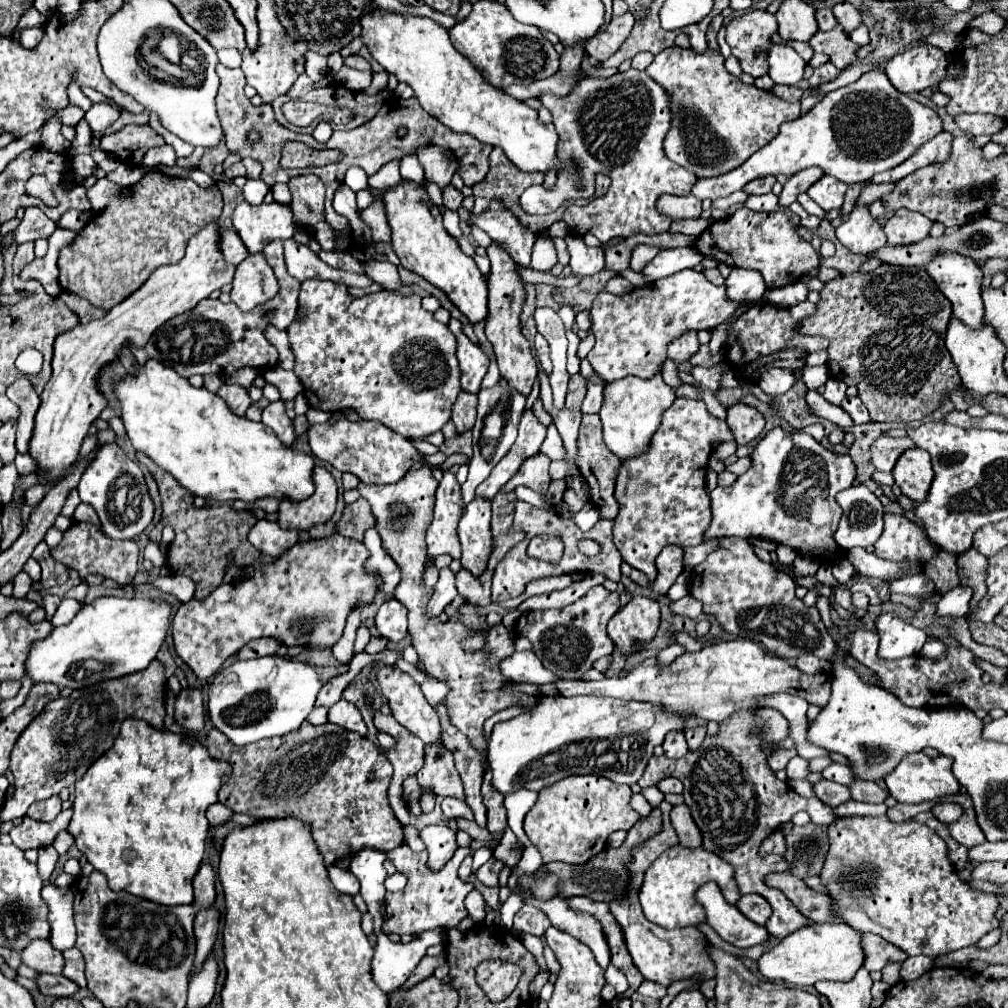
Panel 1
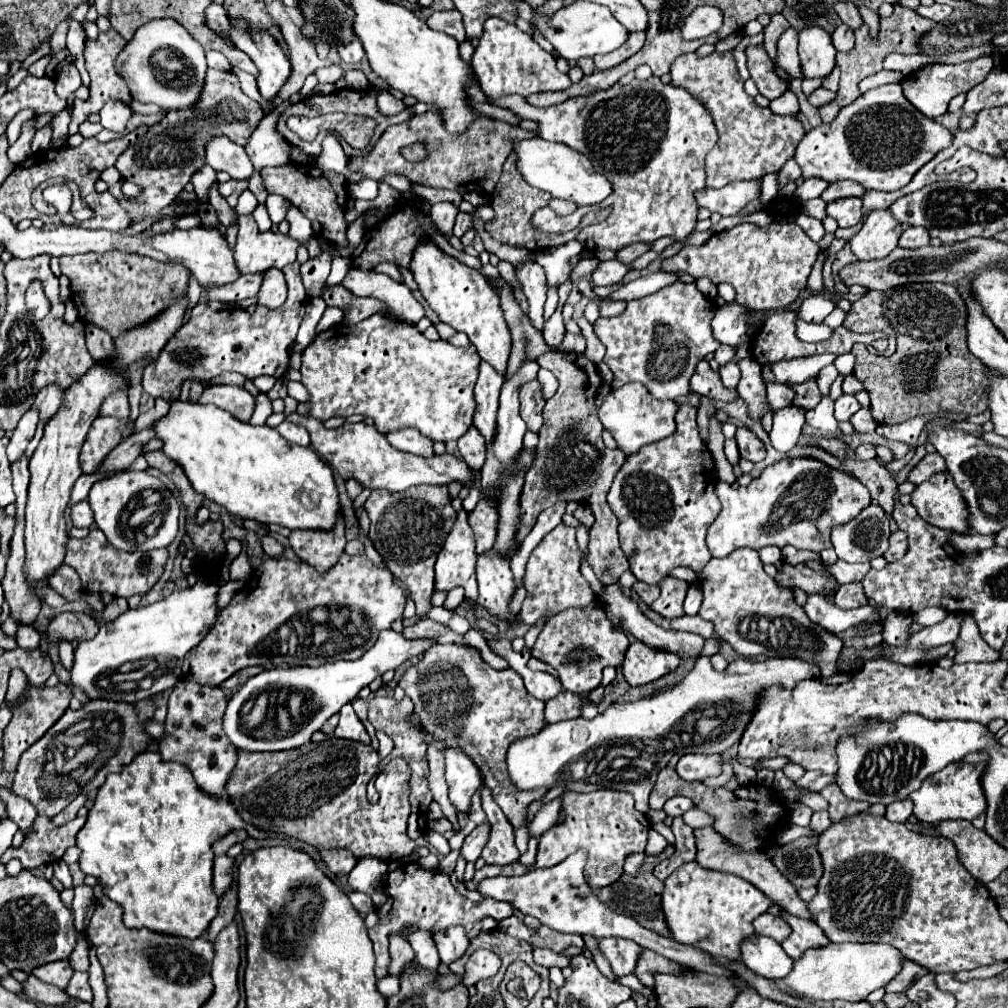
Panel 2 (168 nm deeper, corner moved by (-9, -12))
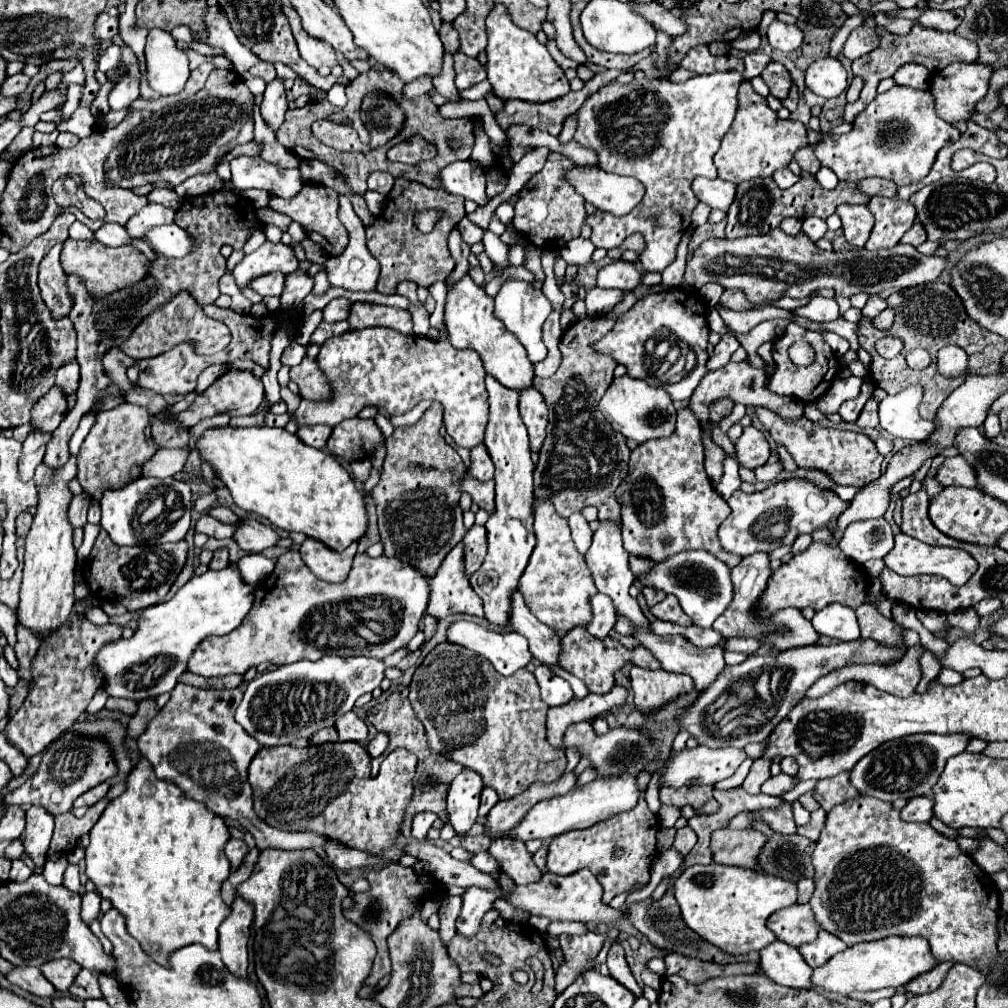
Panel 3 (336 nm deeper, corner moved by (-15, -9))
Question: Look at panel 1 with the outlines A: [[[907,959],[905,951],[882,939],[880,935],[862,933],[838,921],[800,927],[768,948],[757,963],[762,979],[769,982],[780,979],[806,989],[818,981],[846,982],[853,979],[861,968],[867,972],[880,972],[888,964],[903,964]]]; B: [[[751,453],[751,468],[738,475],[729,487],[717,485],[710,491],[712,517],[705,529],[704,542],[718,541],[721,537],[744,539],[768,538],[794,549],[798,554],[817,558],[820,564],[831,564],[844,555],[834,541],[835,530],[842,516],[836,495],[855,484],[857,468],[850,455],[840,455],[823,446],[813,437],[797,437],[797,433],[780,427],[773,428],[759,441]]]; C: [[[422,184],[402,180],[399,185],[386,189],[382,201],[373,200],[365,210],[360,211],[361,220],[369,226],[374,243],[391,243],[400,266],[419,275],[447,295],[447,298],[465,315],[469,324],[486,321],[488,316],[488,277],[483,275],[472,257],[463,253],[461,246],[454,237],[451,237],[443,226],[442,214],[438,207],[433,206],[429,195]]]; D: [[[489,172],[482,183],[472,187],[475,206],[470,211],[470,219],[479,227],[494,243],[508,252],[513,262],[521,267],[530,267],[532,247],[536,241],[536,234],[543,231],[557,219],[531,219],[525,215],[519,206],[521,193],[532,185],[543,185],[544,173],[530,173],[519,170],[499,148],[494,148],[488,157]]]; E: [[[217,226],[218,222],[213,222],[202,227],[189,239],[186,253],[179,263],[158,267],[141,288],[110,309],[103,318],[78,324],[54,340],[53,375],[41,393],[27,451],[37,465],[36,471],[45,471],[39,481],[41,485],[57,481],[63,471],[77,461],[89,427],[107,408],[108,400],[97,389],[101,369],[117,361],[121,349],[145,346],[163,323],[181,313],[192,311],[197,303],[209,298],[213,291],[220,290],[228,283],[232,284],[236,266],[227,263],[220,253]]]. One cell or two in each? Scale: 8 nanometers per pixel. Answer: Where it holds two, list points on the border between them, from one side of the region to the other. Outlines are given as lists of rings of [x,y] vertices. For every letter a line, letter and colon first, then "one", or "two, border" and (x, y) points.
A: two, border (862, 933), (860, 944), (864, 952), (863, 967)
B: one
C: two, border (382, 201), (391, 231), (390, 241)
D: two, border (470, 214), (483, 213), (497, 199), (525, 227), (528, 227), (535, 234)
E: one

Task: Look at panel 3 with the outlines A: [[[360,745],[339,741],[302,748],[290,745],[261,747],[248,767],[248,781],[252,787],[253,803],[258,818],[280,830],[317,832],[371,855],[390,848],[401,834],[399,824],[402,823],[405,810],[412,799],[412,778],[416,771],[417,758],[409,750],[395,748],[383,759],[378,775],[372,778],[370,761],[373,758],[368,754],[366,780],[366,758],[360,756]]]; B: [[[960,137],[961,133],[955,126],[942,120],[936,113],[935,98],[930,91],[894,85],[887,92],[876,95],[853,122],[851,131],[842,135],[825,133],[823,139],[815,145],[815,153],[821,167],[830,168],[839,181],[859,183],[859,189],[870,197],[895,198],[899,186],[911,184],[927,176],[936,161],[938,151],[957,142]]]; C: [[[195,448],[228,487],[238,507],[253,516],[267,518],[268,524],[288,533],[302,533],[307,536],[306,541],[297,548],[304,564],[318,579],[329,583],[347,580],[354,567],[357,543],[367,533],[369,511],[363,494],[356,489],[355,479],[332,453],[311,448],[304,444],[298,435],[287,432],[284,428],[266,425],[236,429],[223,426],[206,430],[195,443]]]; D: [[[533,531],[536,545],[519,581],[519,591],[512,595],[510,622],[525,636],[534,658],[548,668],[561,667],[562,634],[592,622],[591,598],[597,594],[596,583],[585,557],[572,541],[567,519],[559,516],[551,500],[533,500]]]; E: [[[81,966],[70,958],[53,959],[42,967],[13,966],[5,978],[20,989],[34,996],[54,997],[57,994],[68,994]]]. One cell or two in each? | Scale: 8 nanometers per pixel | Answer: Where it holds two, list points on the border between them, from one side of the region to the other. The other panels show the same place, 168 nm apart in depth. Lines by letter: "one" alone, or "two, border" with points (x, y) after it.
A: one
B: two, border (859, 182), (866, 177), (876, 176), (891, 179), (898, 187)
C: two, border (307, 538), (317, 539), (336, 551), (341, 551), (353, 542), (356, 543)
D: two, border (519, 591), (529, 611), (541, 623), (561, 634)
E: two, border (39, 967), (43, 976), (58, 993)

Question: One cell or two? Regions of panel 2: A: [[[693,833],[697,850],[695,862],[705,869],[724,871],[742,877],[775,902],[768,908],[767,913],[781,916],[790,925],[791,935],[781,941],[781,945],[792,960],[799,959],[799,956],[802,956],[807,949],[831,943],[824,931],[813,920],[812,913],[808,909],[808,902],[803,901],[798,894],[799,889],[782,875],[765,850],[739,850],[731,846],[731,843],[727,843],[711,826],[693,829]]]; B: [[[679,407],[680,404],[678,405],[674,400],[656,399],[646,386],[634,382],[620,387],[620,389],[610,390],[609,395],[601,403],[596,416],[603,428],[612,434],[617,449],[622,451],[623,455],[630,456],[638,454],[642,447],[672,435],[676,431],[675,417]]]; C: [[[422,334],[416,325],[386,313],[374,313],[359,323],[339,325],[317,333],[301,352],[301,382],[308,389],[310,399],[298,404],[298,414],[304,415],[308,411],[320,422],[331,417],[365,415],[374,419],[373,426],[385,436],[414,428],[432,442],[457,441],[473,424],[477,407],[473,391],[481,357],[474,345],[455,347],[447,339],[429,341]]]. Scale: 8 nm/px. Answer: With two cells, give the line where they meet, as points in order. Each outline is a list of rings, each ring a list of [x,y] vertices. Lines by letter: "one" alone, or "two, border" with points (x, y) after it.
A: two, border (775, 904), (779, 904), (786, 911), (798, 917), (812, 920)
B: one
C: one

